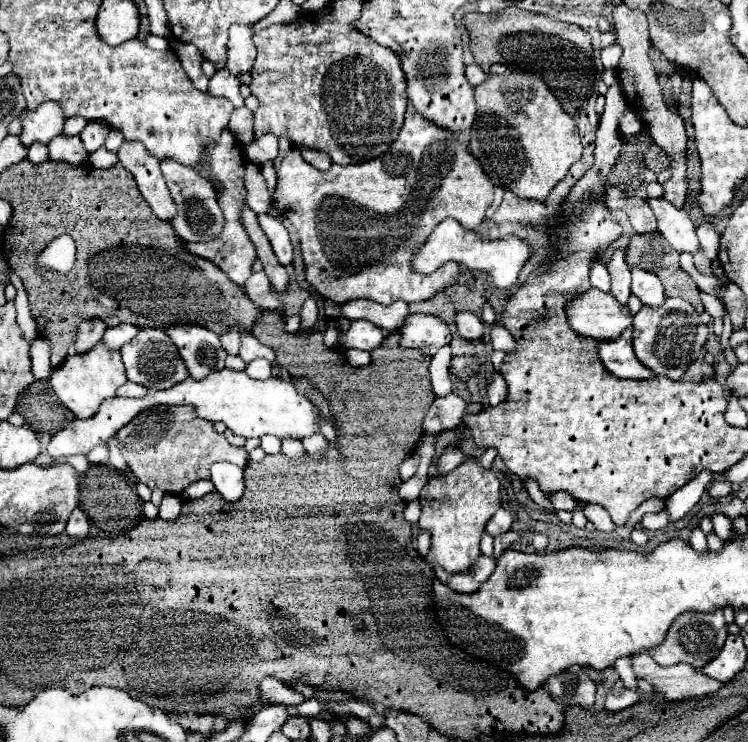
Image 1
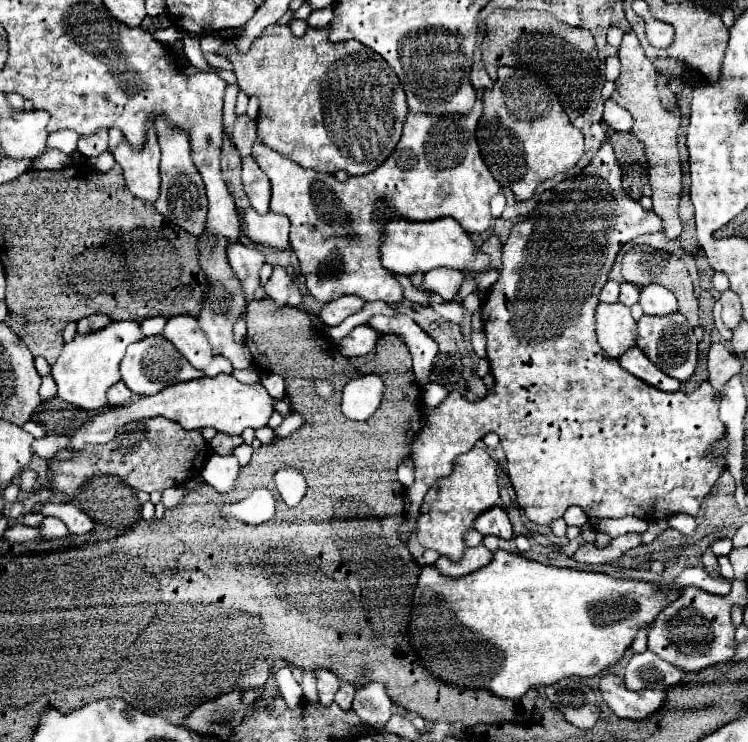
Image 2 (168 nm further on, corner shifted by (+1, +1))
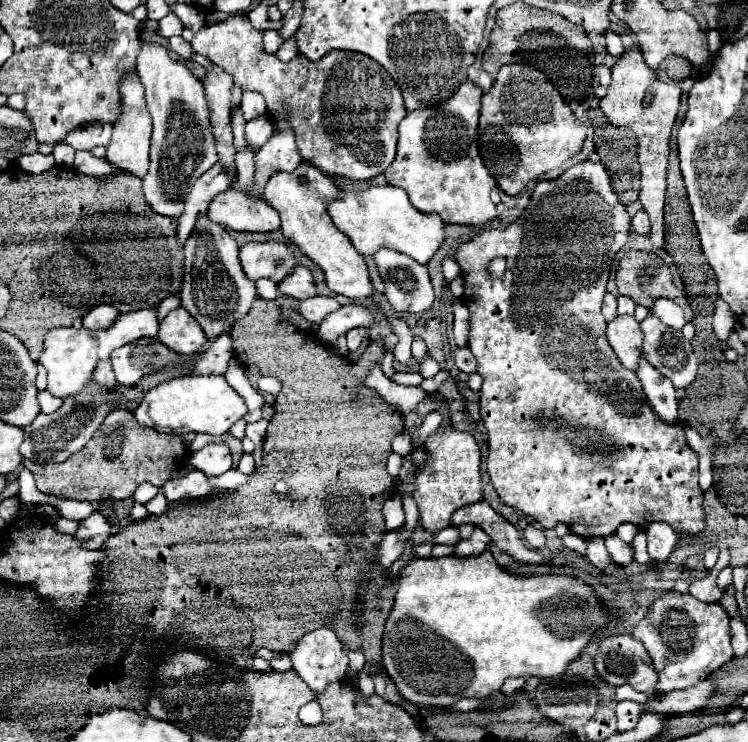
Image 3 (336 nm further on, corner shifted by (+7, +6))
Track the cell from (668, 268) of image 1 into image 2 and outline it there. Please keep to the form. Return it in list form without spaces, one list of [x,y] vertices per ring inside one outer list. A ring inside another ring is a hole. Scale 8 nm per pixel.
[[[633,248],[633,250],[629,250],[629,252],[625,254],[621,265],[621,273],[623,278],[625,278],[625,282],[635,284],[637,288],[643,288],[643,286],[649,286],[649,284],[661,284],[661,286],[665,286],[667,290],[671,290],[671,292],[677,296],[679,312],[687,318],[687,322],[689,322],[693,328],[699,326],[697,298],[695,298],[695,292],[693,292],[693,282],[691,282],[691,276],[689,276],[685,264],[683,264],[675,254],[661,252],[661,250],[651,250],[651,248]]]

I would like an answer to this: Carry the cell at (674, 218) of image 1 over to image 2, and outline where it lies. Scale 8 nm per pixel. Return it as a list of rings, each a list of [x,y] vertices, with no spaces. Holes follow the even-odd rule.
[[[605,140],[605,144],[599,148],[599,152],[595,154],[595,158],[583,168],[581,172],[583,176],[571,176],[563,182],[559,182],[555,188],[545,190],[539,196],[535,214],[529,220],[523,220],[519,224],[513,226],[503,250],[501,250],[501,260],[503,260],[503,274],[499,278],[497,284],[493,284],[493,288],[487,292],[487,298],[483,300],[481,306],[481,320],[483,320],[483,332],[487,336],[487,362],[493,374],[493,388],[487,392],[485,398],[470,402],[465,397],[461,396],[458,391],[452,391],[448,397],[437,406],[437,408],[425,408],[425,424],[421,428],[421,432],[417,434],[413,446],[411,446],[411,460],[415,464],[415,482],[407,488],[407,496],[405,496],[405,522],[399,526],[399,538],[401,542],[407,542],[409,536],[413,534],[413,530],[417,528],[417,518],[419,518],[419,510],[423,504],[423,498],[427,494],[427,490],[431,488],[431,484],[435,484],[437,478],[447,476],[451,472],[451,464],[455,460],[455,456],[467,452],[469,448],[473,448],[479,438],[483,438],[487,432],[495,432],[501,438],[501,446],[507,458],[507,474],[511,480],[511,486],[517,494],[517,504],[519,508],[525,508],[523,512],[527,514],[527,518],[539,526],[551,526],[553,520],[561,518],[565,514],[565,510],[569,506],[579,506],[585,516],[589,520],[599,520],[599,518],[623,518],[623,516],[639,516],[643,520],[655,522],[659,518],[669,518],[673,514],[685,512],[691,516],[697,516],[699,506],[703,502],[703,498],[709,494],[709,490],[713,488],[715,480],[721,476],[723,472],[723,460],[711,454],[711,446],[723,438],[725,434],[725,426],[717,416],[717,392],[713,390],[713,386],[709,382],[703,382],[693,394],[685,394],[685,392],[661,392],[649,384],[645,384],[643,380],[635,378],[633,374],[629,374],[627,370],[623,370],[619,366],[619,362],[611,356],[605,354],[605,350],[599,346],[597,336],[595,336],[595,306],[599,304],[599,290],[603,290],[603,282],[609,280],[609,270],[615,262],[617,252],[621,250],[623,244],[631,242],[633,238],[641,236],[641,234],[651,234],[651,232],[661,232],[661,220],[655,212],[645,212],[643,206],[629,198],[621,186],[621,166],[613,154],[611,144]]]

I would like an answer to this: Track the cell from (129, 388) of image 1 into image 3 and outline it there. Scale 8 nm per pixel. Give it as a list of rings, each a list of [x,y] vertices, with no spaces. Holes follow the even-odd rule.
[[[103,361],[101,365],[97,365],[97,373],[93,377],[99,385],[103,385],[107,389],[113,389],[117,385],[117,379],[115,379],[115,373],[113,373],[109,361]]]

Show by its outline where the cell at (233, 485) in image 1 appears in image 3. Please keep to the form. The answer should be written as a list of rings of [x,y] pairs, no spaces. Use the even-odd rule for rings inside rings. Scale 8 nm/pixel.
[[[211,443],[199,451],[193,451],[187,463],[193,465],[197,471],[201,471],[207,477],[219,477],[233,467],[229,447],[221,443]]]

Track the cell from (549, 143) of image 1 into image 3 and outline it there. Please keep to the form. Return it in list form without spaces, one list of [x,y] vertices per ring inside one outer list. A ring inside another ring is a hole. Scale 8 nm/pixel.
[[[503,65],[491,91],[481,97],[479,153],[487,171],[507,195],[519,195],[529,181],[577,155],[583,141],[585,125],[535,67]]]

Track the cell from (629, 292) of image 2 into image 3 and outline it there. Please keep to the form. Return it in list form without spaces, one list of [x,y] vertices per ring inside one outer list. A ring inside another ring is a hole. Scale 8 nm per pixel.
[[[619,295],[619,297],[617,297],[617,311],[619,311],[621,315],[633,315],[633,311],[635,311],[635,301],[629,299],[627,295]]]

